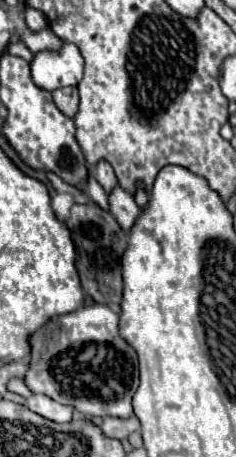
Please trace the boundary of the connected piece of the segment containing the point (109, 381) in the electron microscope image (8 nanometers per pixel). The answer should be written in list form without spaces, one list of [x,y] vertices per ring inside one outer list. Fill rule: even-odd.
[[[88,305],[52,319],[30,339],[30,371],[26,385],[58,403],[72,405],[88,417],[132,417],[132,397],[138,389],[136,351],[118,333],[118,315],[108,305]]]

